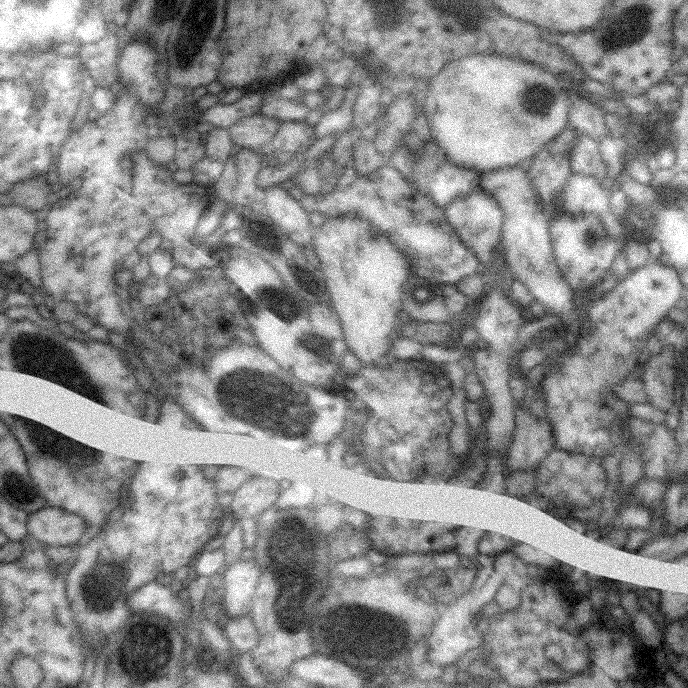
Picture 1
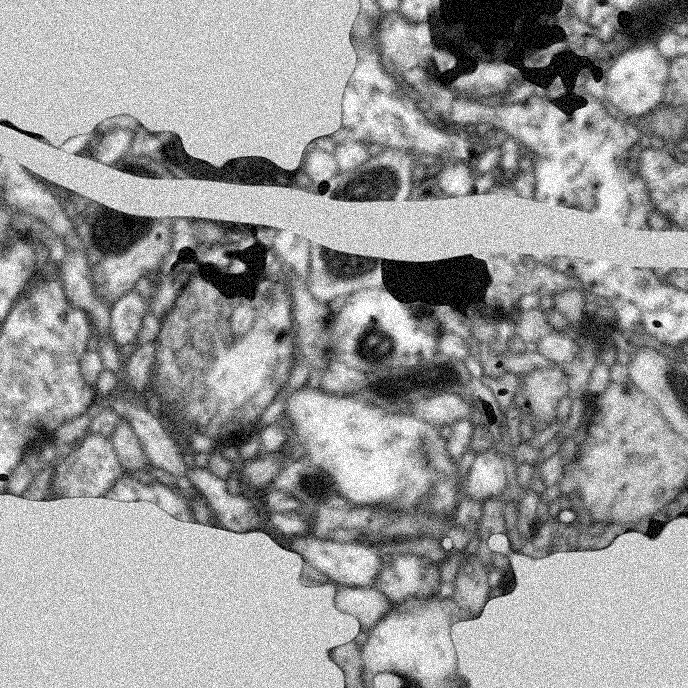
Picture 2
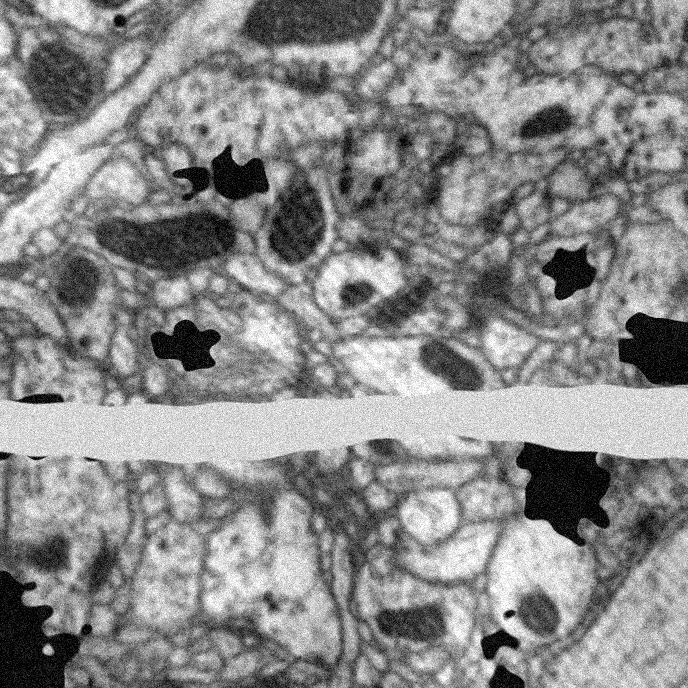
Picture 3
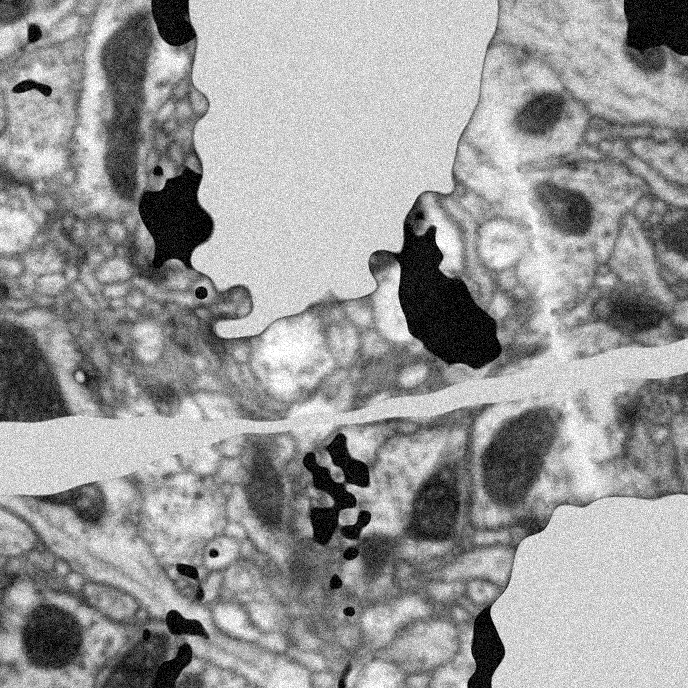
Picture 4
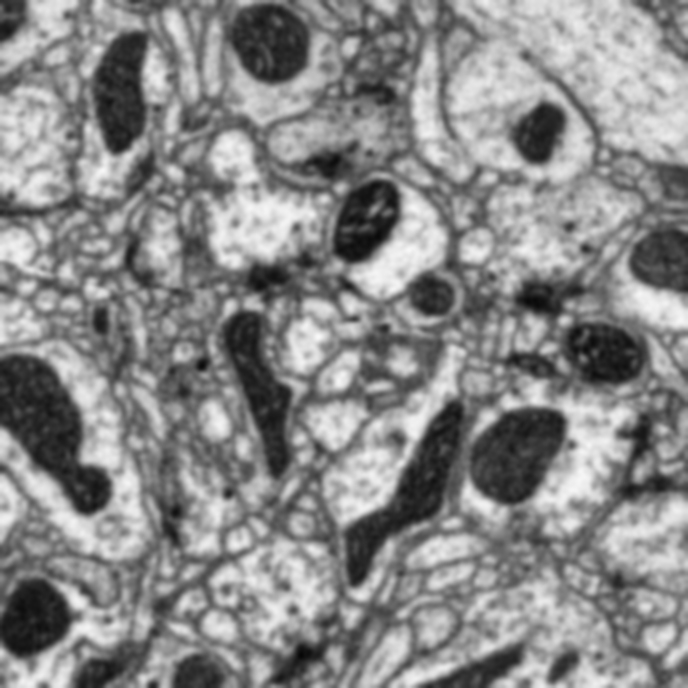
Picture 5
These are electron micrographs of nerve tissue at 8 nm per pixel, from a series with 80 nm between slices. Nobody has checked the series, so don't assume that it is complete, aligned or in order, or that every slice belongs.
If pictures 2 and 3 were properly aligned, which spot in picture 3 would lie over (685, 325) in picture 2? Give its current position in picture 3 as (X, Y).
(676, 136)

